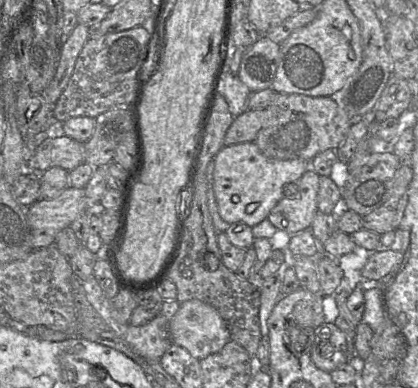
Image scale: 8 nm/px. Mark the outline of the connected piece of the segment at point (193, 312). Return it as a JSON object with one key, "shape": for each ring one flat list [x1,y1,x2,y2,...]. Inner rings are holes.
{"shape":[[197,299,187,300,180,304,176,314,169,319,169,331,172,343,185,348,198,360,220,351,231,341,227,325,216,309]]}

